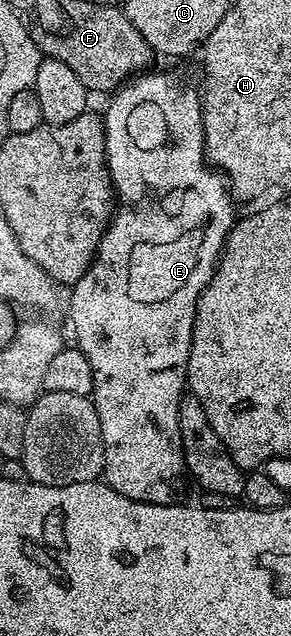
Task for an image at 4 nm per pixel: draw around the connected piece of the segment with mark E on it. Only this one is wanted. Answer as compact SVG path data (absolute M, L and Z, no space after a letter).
M141 73L132 81L126 82L112 96L109 108L103 111L105 125L105 164L113 181L115 199L118 204L126 203L126 207L114 214L109 228L106 229L97 257L87 269L87 273L78 283L72 284L73 296L67 299L67 319L73 322L73 331L77 334L76 346L87 357L93 370L92 401L97 410L103 449L105 450L104 482L111 489L123 493L123 497L134 499L140 503L172 503L181 483L181 475L186 474L185 450L181 448L179 433L179 405L187 391L189 373L189 354L193 340L193 326L197 302L203 289L213 279L213 272L219 266L221 252L225 250L225 239L235 224L233 217L234 196L222 172L212 166L205 153L205 117L203 114L203 95L189 83L184 83L177 75L149 75Z

